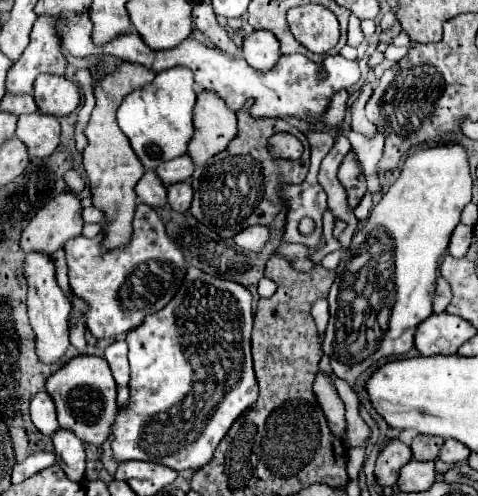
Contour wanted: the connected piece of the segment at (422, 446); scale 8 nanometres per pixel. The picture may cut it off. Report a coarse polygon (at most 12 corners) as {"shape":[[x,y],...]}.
{"shape":[[440,436],[412,440],[416,460],[436,460],[442,448]]}

